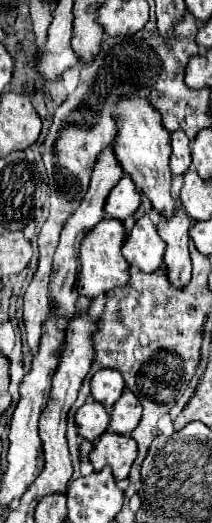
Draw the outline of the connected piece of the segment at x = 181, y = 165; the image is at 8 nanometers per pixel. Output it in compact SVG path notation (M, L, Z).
M184 132L172 134L172 156L170 156L170 172L172 176L182 176L190 168L190 146L188 136Z

